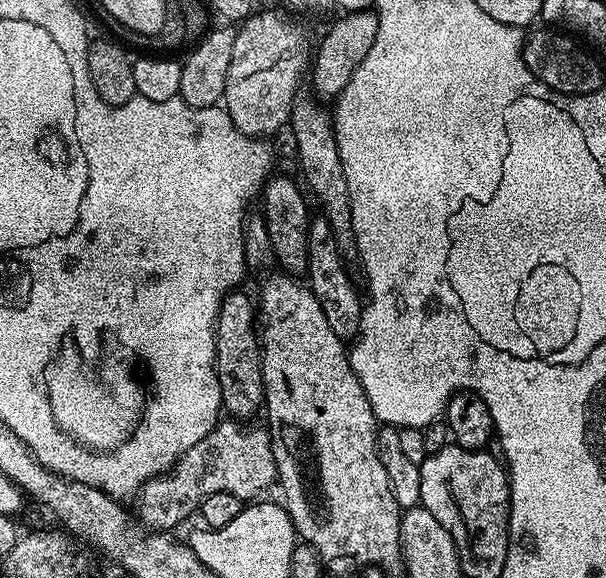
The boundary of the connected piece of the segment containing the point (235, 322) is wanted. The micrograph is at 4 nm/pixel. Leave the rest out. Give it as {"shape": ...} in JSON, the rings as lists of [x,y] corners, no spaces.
{"shape":[[[233,290],[224,297],[216,319],[216,377],[222,394],[223,411],[240,422],[248,422],[244,420],[264,408],[264,379],[257,324],[253,297],[251,300],[244,290]]]}

